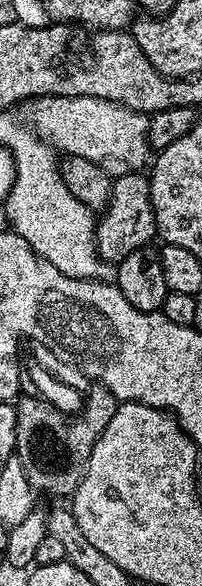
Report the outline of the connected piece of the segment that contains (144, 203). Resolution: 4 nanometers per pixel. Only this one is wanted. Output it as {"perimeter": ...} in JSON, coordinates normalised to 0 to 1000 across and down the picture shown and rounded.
{"perimeter":[[[649,292],[569,300],[545,323],[545,343],[490,369],[475,384],[475,425],[535,449],[604,447],[663,425],[738,420],[777,406],[772,365],[743,343],[743,316],[728,297]]]}

